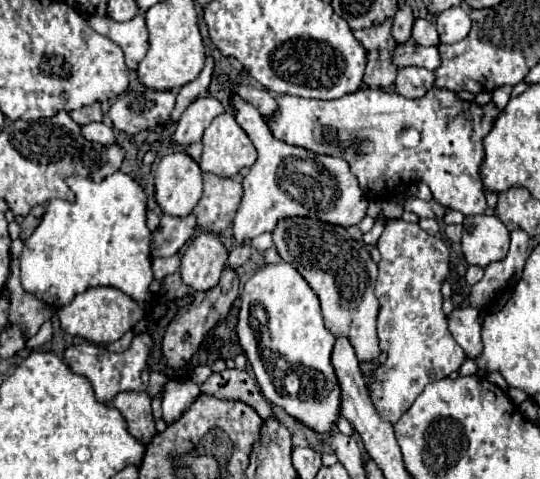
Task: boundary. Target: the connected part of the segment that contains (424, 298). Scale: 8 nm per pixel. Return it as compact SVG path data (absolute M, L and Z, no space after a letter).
M388 219L376 243L382 259L378 263L380 275L376 281L376 297L380 301L378 339L388 353L386 365L378 369L382 381L370 379L370 395L374 407L384 419L396 423L406 409L422 395L430 381L450 377L460 369L466 355L452 339L442 313L440 287L448 279L448 247L442 239L420 229L418 223L404 219Z

